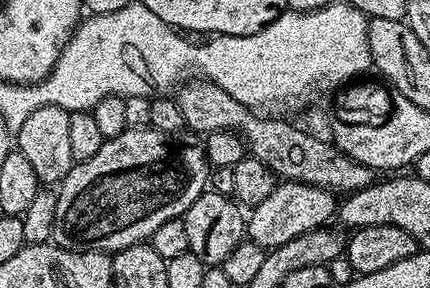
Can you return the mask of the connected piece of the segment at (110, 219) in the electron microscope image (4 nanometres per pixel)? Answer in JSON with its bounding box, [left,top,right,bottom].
[51,127,210,253]

